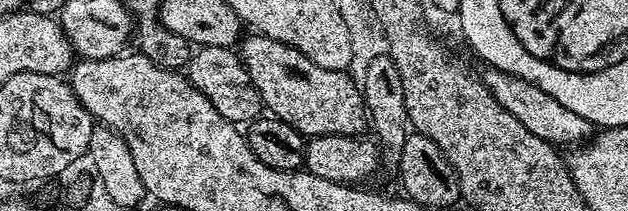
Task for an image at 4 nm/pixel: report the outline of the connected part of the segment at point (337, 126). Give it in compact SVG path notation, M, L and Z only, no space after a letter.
M255 33L245 34L239 40L238 54L265 108L301 135L365 134L370 120L368 108L364 105L364 93L361 84L357 80L355 83L348 71L322 69L322 65L314 65L314 61L298 49Z

